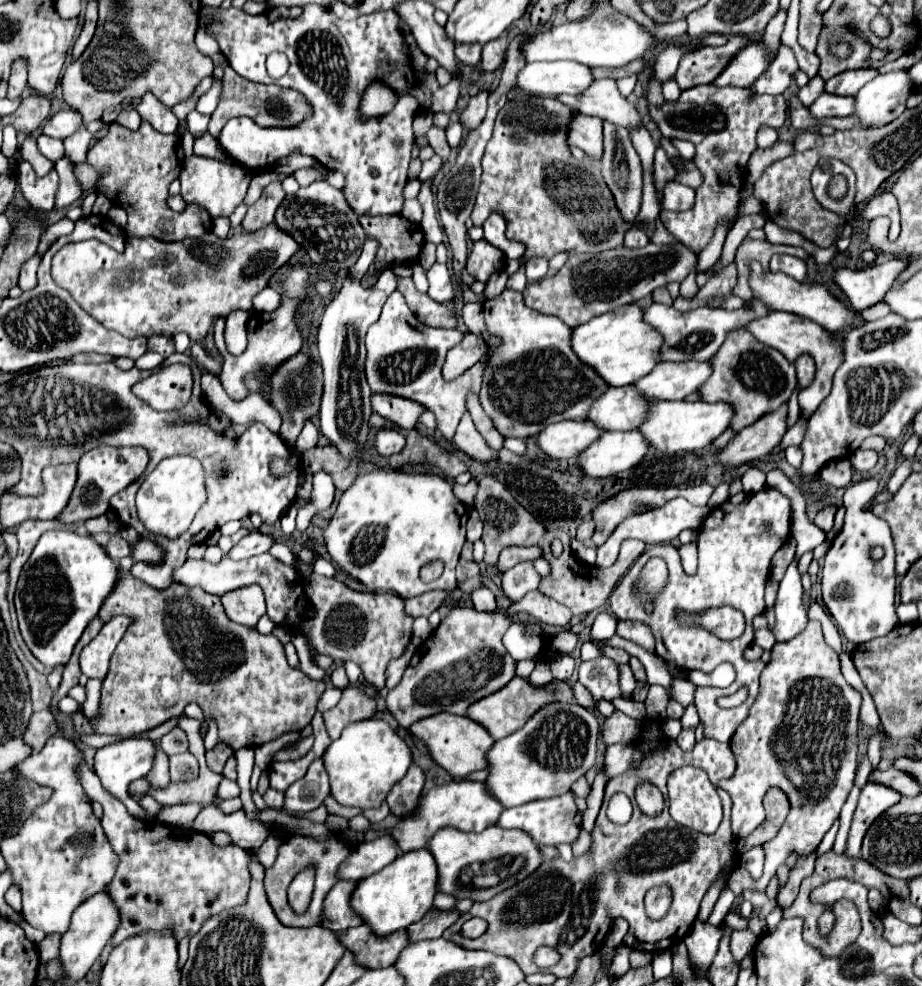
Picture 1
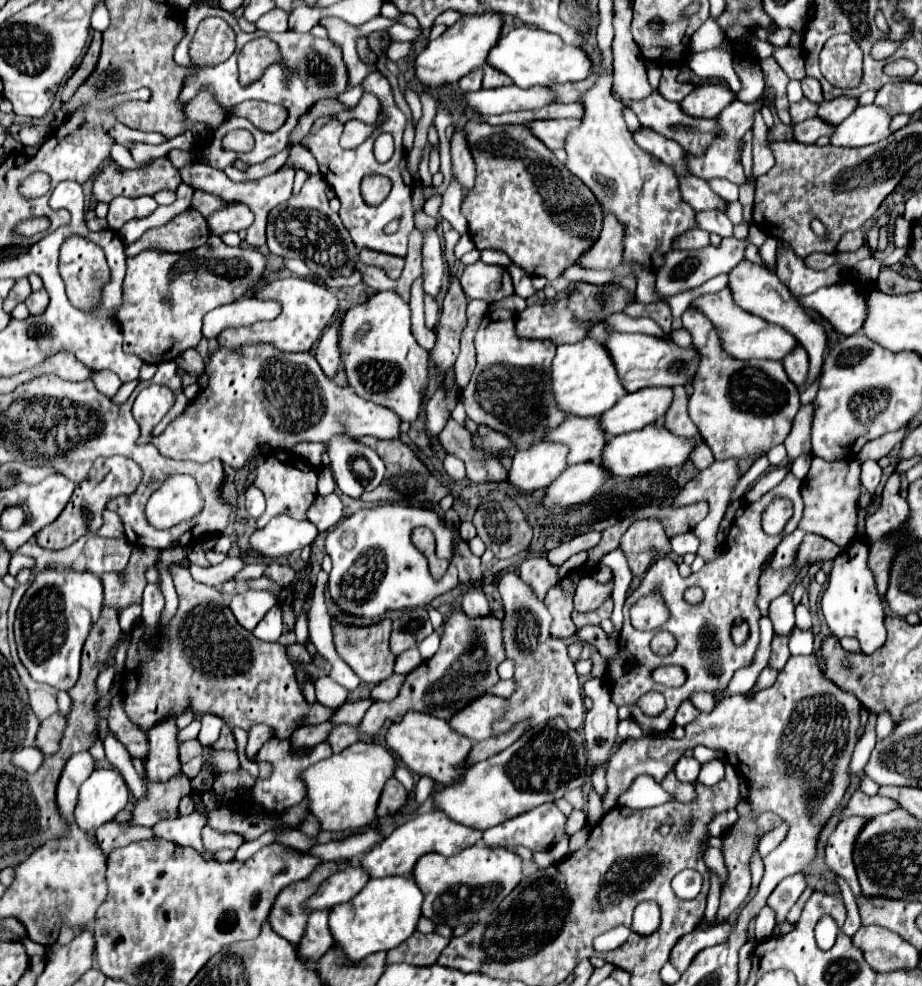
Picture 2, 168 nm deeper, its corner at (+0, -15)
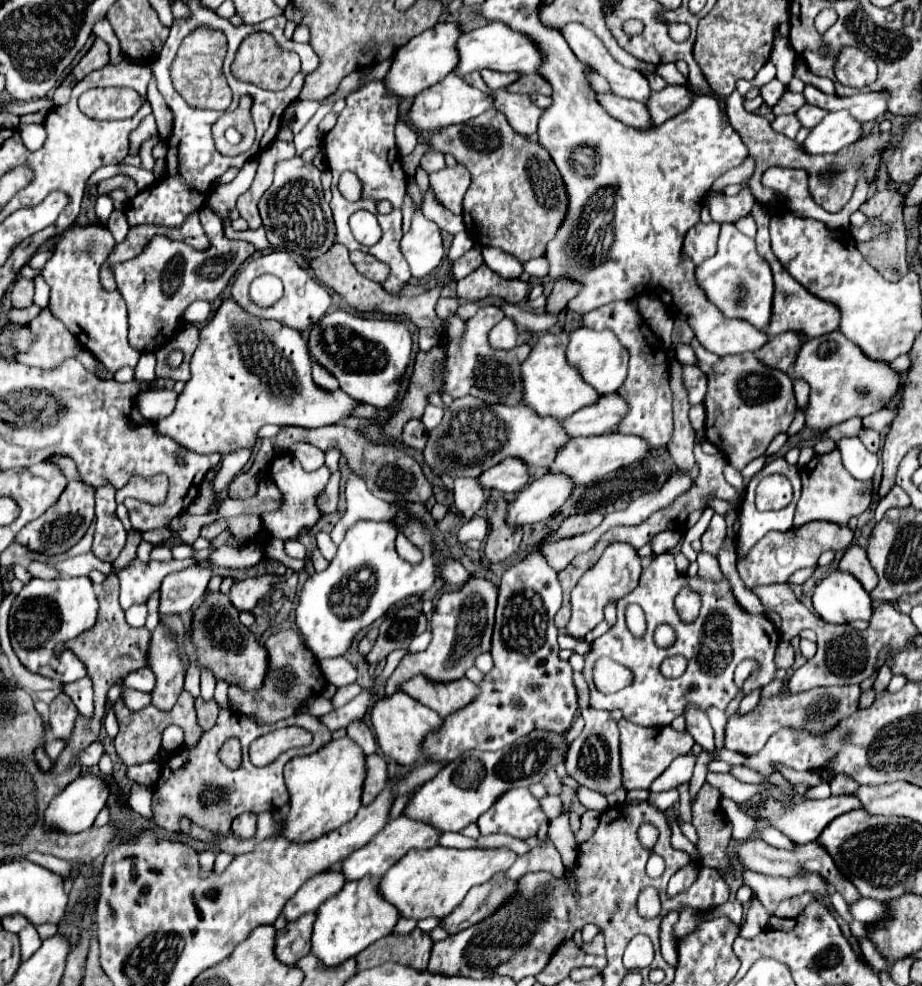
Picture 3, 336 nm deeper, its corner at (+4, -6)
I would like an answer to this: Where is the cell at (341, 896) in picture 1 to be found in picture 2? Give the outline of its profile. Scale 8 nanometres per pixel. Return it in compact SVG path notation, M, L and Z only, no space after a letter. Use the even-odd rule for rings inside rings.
M313 911L309 915L303 939L297 943L297 955L303 961L319 961L321 955L333 947L333 939L327 927L329 911Z

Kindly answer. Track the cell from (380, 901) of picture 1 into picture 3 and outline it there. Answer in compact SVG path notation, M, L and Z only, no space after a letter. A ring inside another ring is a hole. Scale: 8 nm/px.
M363 876L361 880L347 882L339 896L329 898L317 908L311 952L317 954L317 958L325 966L337 966L339 962L357 956L361 950L365 950L379 938L389 936L395 930L399 918L399 910L381 896L379 882L373 876Z

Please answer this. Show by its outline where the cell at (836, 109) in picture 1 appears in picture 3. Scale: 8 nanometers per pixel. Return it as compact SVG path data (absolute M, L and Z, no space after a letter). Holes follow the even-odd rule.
M795 114L777 116L771 126L773 126L777 132L781 132L781 134L785 134L785 136L789 136L789 138L795 138L797 132L801 130L801 122L799 122L799 118L797 118Z

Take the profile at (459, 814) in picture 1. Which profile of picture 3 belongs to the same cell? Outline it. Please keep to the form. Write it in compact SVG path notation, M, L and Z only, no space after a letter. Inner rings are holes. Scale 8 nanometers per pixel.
M399 816L395 820L391 820L379 834L373 836L373 840L369 840L365 846L361 846L359 850L355 850L351 856L345 858L343 862L343 872L347 880L359 880L365 874L371 874L373 878L381 878L385 876L385 872L399 862L411 848L433 848L439 846L439 838L441 838L441 830L431 826L431 824L423 824L419 820L413 820L409 816Z

